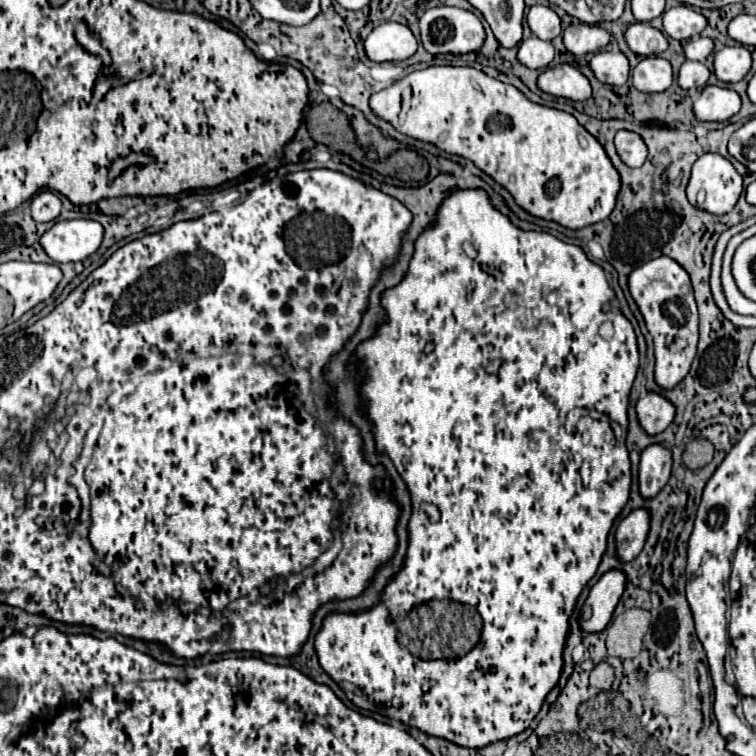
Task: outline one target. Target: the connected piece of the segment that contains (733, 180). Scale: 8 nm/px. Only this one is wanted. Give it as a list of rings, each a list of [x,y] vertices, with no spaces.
[[[703,154],[691,172],[689,202],[711,214],[731,212],[743,190],[743,178],[733,164],[719,154]]]

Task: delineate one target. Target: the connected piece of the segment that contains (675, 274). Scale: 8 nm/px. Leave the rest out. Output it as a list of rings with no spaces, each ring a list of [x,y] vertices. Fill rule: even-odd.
[[[659,256],[629,274],[629,290],[655,340],[655,380],[661,388],[673,388],[687,376],[699,340],[697,306],[689,274],[673,258]]]

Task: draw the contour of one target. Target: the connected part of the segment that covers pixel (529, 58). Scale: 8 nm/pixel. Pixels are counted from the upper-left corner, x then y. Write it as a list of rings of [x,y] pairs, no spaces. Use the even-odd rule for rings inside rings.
[[[531,36],[519,44],[517,58],[527,68],[545,68],[553,60],[553,56],[555,56],[553,44],[539,40],[535,36]]]

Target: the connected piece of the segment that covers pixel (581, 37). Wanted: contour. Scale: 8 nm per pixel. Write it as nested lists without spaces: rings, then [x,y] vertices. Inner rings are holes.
[[[575,22],[571,26],[565,28],[563,32],[563,42],[565,48],[569,52],[573,52],[575,56],[583,56],[589,52],[599,52],[609,44],[611,36],[605,28],[601,28],[599,24],[583,24],[583,22]]]

